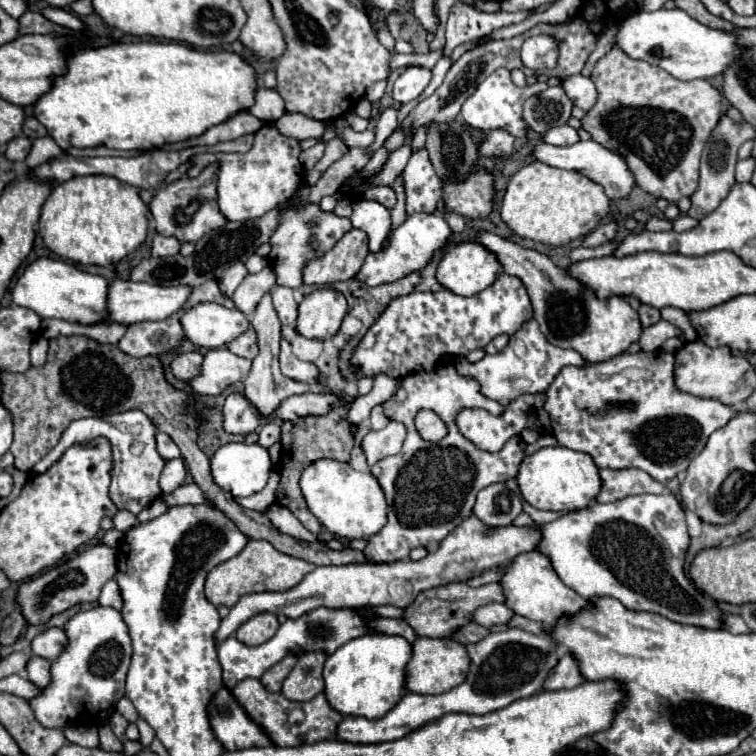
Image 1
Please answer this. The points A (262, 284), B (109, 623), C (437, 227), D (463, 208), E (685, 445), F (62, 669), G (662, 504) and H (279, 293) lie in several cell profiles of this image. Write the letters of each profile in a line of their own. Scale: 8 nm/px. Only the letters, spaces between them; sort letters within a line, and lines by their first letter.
A
B F
C
D
E
G
H

